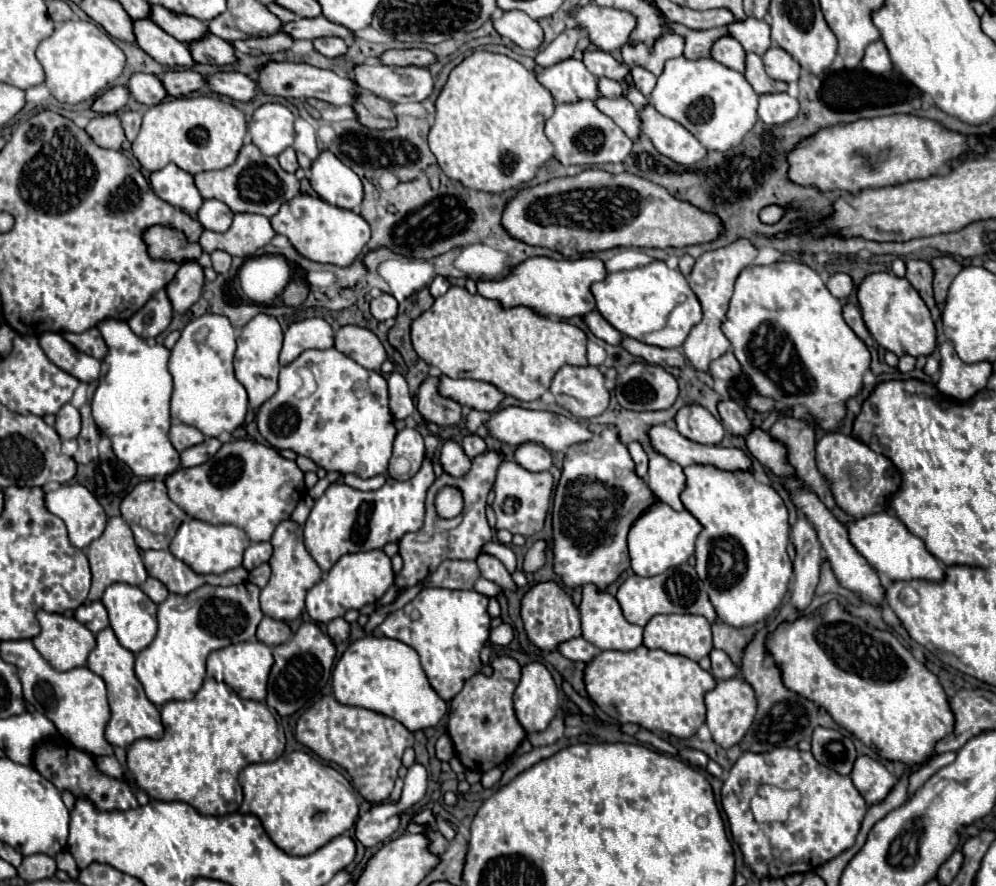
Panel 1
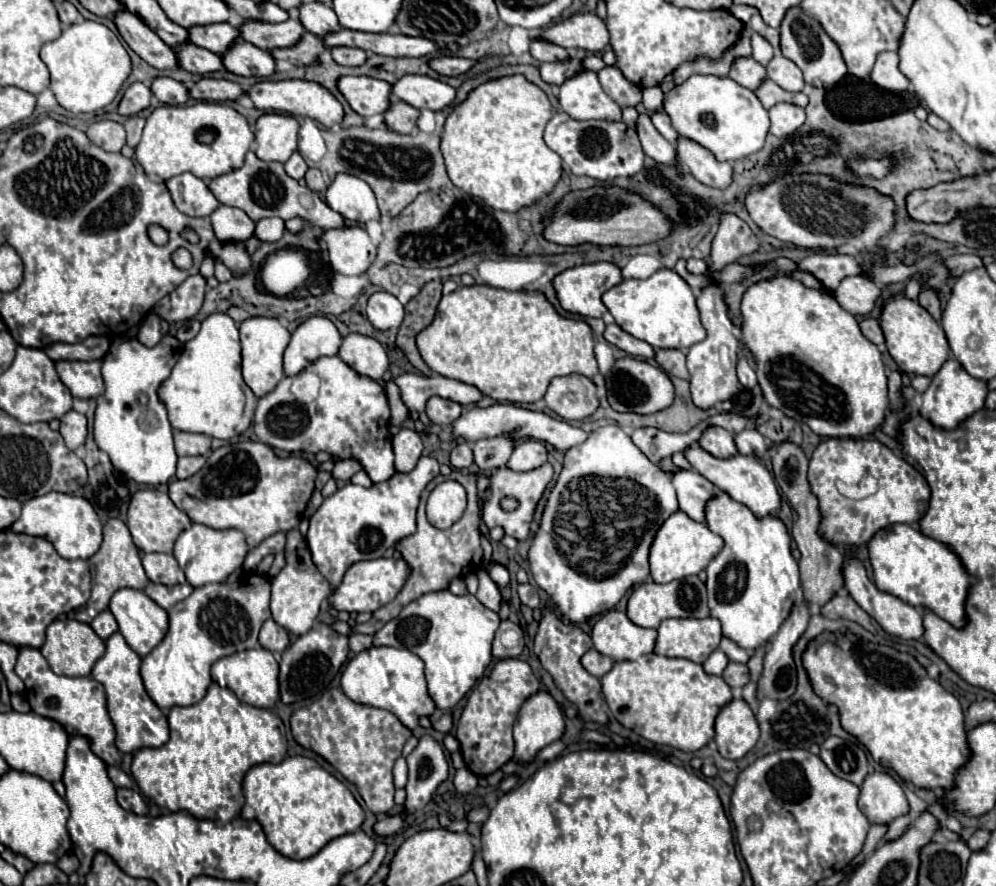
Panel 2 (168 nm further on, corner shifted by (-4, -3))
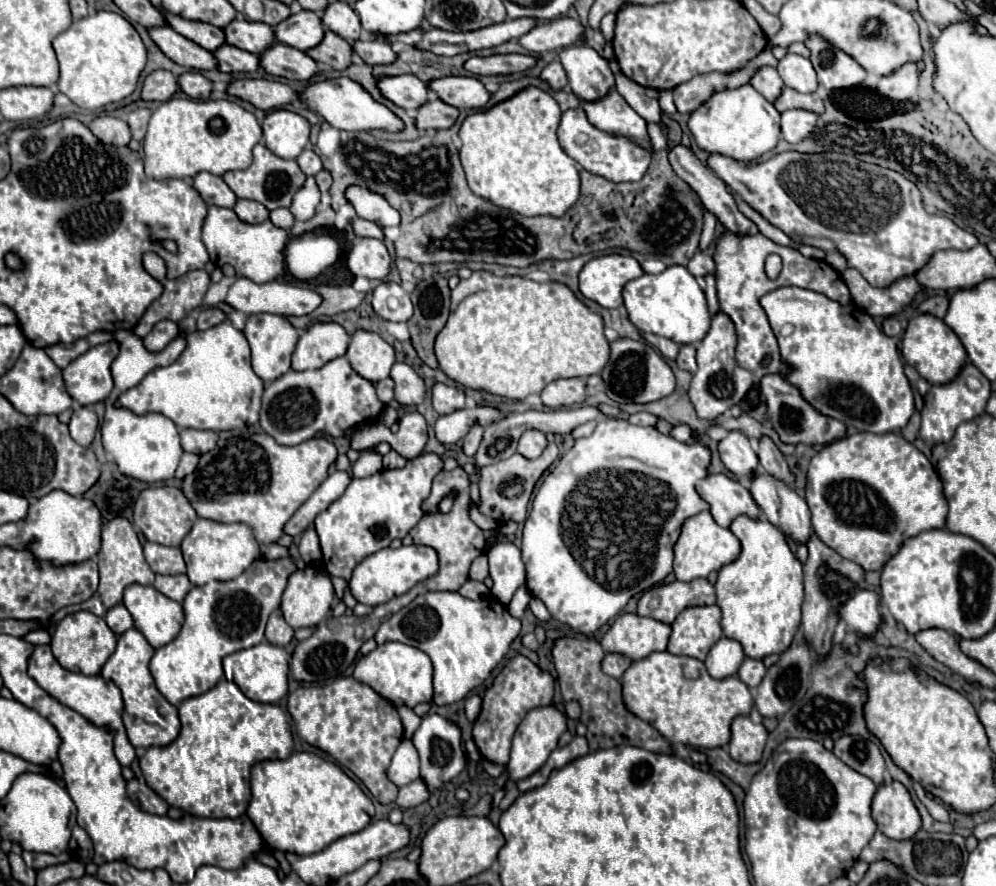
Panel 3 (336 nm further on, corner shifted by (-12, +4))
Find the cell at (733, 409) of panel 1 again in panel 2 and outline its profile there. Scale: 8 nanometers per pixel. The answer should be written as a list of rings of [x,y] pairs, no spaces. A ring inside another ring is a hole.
[[[746,428],[740,434],[736,434],[736,446],[738,446],[740,454],[756,456],[758,460],[762,460],[764,454],[768,452],[768,444],[756,428]]]

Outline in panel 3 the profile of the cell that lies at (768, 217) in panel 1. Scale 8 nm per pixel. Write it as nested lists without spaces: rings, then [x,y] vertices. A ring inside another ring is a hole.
[[[710,153],[708,167],[736,191],[752,209],[756,209],[766,221],[782,229],[798,243],[814,245],[824,251],[840,251],[848,259],[848,267],[854,267],[874,287],[888,287],[892,281],[904,275],[914,275],[930,257],[940,249],[972,249],[978,239],[972,233],[960,229],[944,215],[928,215],[924,211],[920,191],[916,183],[902,177],[898,171],[884,169],[872,163],[864,163],[844,153],[780,153],[772,159],[748,165],[730,159],[720,153]]]

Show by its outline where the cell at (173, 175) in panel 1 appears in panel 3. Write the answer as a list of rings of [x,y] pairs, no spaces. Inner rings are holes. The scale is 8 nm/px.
[[[200,171],[194,179],[192,179],[194,189],[200,193],[200,197],[208,203],[208,205],[218,205],[218,207],[234,207],[236,203],[236,195],[232,193],[232,189],[224,183],[222,177]]]

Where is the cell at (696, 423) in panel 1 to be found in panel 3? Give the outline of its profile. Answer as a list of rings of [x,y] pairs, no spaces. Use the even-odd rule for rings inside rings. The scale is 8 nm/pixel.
[[[728,431],[728,435],[718,443],[718,453],[724,465],[742,481],[748,481],[750,473],[758,469],[758,457],[748,437],[740,431]]]

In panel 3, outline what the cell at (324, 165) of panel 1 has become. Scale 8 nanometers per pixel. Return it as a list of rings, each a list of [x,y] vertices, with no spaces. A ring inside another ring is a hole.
[[[350,185],[344,195],[352,203],[358,217],[368,219],[380,227],[400,223],[398,211],[394,207],[390,207],[390,203],[386,203],[386,199],[382,199],[382,195],[378,195],[374,191],[366,191],[366,187],[358,187],[358,185]]]

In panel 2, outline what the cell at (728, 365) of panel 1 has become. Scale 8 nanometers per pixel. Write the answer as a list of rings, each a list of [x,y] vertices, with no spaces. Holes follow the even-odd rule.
[[[740,352],[738,358],[740,358],[740,360],[738,360],[738,378],[740,378],[740,384],[742,384],[744,388],[754,388],[754,386],[758,386],[756,372],[754,372],[754,368],[750,366],[750,362],[742,356],[742,352]]]

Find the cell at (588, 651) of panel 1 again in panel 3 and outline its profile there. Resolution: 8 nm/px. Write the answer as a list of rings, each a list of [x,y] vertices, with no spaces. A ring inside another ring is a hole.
[[[606,653],[604,661],[602,661],[602,671],[614,679],[620,679],[622,673],[630,667],[630,659],[626,655],[620,653]]]

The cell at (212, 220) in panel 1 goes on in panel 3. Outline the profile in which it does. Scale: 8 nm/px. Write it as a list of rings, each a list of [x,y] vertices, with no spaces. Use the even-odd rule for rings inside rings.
[[[238,199],[238,203],[234,205],[234,211],[236,211],[238,219],[242,219],[244,223],[264,223],[270,213],[258,201],[248,201],[248,199]]]

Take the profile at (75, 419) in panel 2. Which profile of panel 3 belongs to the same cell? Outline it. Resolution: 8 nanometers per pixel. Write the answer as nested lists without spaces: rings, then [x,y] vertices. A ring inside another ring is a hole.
[[[80,407],[72,413],[70,419],[70,435],[76,443],[88,447],[96,435],[96,427],[98,427],[98,419],[96,413],[90,407]]]

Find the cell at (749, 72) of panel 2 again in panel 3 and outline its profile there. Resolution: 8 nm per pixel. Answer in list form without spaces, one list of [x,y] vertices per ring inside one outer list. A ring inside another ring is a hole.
[[[760,67],[760,69],[754,73],[754,77],[750,79],[750,85],[752,85],[758,93],[762,93],[768,101],[772,101],[772,103],[776,101],[776,97],[780,95],[780,91],[782,91],[782,87],[784,87],[784,83],[782,83],[776,67]]]

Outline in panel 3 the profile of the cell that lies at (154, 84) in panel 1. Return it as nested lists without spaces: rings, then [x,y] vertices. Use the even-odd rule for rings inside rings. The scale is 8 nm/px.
[[[188,71],[178,77],[178,87],[192,99],[208,99],[212,85],[198,71]]]

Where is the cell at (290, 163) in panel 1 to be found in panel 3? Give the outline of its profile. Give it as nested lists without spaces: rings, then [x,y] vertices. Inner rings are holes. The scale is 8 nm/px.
[[[306,147],[306,149],[298,155],[296,163],[300,165],[300,169],[302,169],[306,175],[316,175],[316,173],[322,169],[322,161],[320,161],[320,157],[312,151],[312,147]]]

